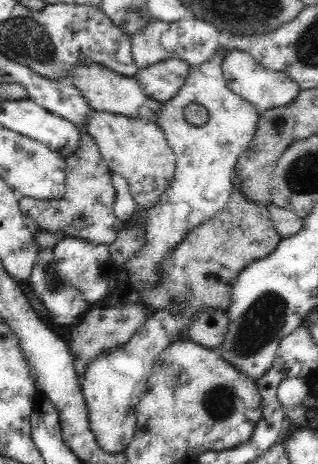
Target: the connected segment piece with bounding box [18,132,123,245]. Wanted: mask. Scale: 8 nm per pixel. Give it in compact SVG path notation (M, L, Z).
M82 132L76 152L65 158L65 161L64 196L49 201L30 197L19 198L20 211L38 224L38 230L64 234L65 237L98 245L114 244L123 222L114 215L115 190L110 179L111 170L102 158L96 141L88 133Z

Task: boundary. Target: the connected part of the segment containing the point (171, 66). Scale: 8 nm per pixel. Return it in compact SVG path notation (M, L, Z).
M169 58L140 69L134 77L145 95L165 103L176 96L180 87L184 86L189 72L190 66L186 61L180 58Z

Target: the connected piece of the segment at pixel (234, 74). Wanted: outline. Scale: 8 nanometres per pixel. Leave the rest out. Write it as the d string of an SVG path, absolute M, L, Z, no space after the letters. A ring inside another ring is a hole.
M228 50L224 54L221 69L228 88L244 100L252 103L259 111L286 106L300 92L298 83L294 82L287 74L264 68L251 54L242 50Z

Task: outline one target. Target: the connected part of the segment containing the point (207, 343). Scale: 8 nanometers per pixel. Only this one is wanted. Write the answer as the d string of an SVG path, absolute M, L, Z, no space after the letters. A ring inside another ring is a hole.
M206 309L193 318L188 327L188 336L190 341L204 348L218 348L225 339L227 330L228 317L225 312Z

